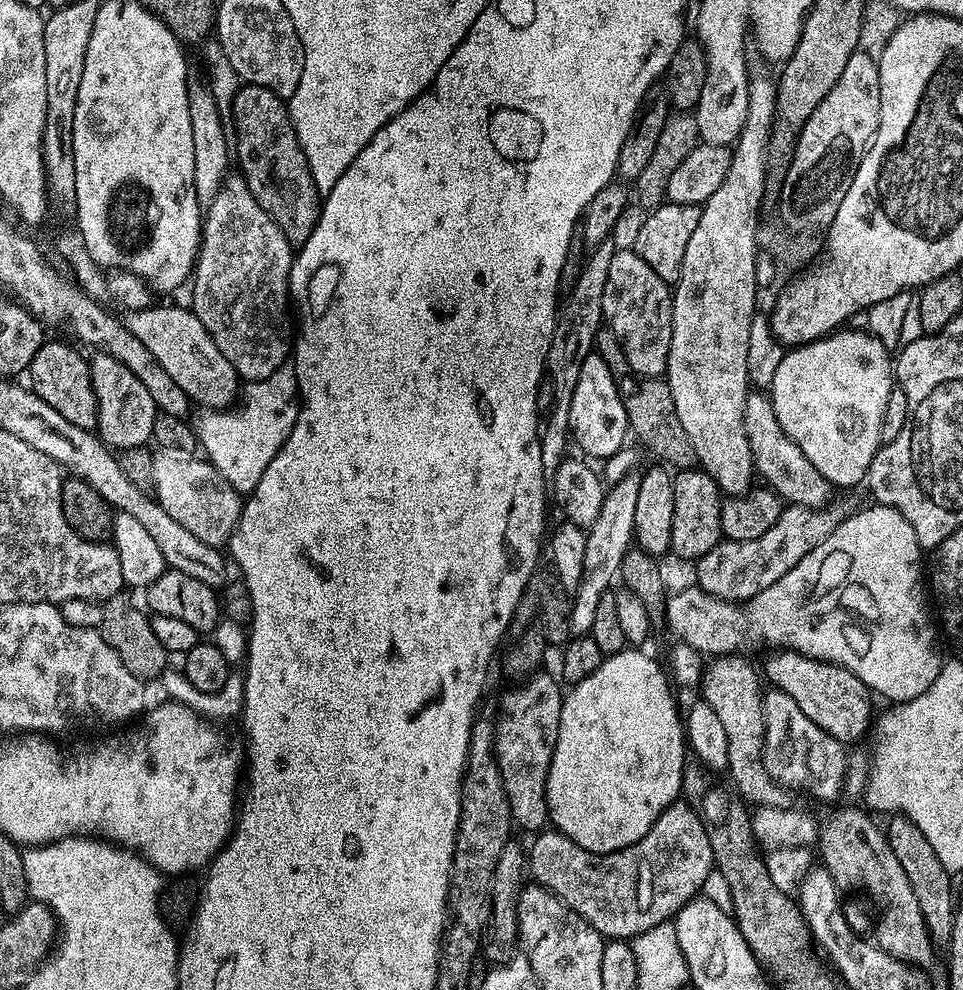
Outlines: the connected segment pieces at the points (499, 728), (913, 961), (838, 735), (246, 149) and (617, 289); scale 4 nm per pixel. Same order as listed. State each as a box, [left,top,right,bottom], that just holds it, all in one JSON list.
[[495,670,565,834],[818,807,934,970],[762,650,874,746],[232,84,322,244],[602,248,672,378]]

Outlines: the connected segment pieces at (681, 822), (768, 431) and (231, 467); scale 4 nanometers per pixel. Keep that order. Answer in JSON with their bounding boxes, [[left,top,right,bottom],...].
[[526,802,714,942],[744,391,833,508],[194,362,300,494]]

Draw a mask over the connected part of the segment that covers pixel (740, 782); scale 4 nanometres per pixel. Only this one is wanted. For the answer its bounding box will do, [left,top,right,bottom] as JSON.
[702,654,788,808]

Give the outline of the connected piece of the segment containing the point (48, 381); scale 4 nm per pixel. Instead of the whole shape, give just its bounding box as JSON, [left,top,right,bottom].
[26,339,96,430]

